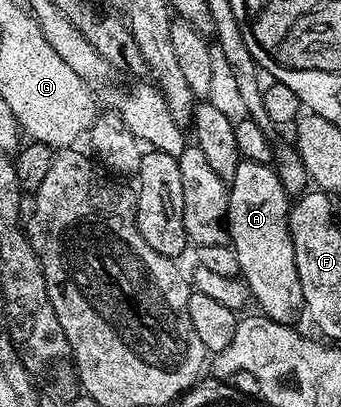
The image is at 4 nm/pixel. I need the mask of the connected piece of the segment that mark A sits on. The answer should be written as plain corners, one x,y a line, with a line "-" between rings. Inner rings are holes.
240,159
237,170
229,182
229,244
234,248
239,263
238,275
251,291
251,300
259,303
258,311
267,316
274,324
296,323
299,312
304,311
301,278
297,274
295,251
291,241
291,229
287,226
289,215
289,195
279,181
276,169
271,164
262,164
253,160

